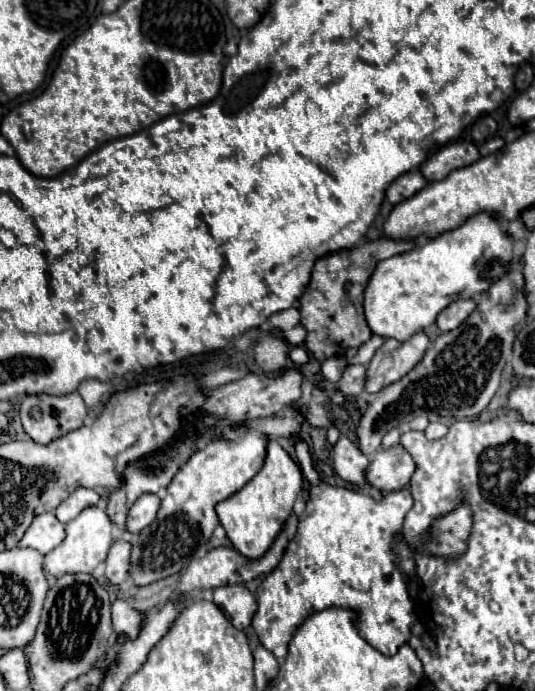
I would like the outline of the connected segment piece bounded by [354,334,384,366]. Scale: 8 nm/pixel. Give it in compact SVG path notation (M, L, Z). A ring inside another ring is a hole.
M374 334L374 336L372 336L368 342L366 342L366 344L362 344L362 346L360 346L360 350L358 350L358 356L356 356L354 360L366 366L366 364L372 360L374 352L376 352L376 350L382 346L382 342L384 342L384 338L382 338L382 336L376 336L376 334Z

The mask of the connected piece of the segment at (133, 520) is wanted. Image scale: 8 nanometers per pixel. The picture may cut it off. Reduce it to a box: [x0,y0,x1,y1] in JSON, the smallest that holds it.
[126,494,160,534]

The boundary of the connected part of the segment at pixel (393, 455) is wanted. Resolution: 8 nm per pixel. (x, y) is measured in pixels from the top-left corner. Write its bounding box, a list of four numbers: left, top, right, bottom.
[366,444,414,490]

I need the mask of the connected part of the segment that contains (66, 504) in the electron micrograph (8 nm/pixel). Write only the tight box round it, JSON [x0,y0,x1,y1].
[56,488,100,522]

